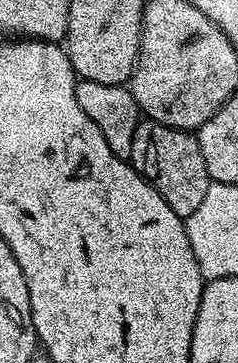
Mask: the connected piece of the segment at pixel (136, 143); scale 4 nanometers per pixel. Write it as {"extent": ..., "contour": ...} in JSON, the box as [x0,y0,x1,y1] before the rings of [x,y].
{"extent":[128,120,211,220],"contour":[[[149,120],[139,121],[132,136],[132,152],[128,161],[143,180],[164,196],[164,204],[168,204],[168,208],[184,220],[192,216],[208,193],[211,184],[208,168],[204,164],[198,139],[191,131],[177,130]]]}

